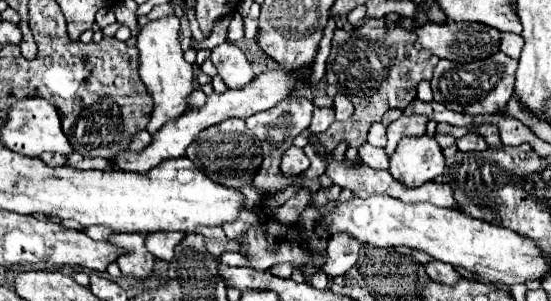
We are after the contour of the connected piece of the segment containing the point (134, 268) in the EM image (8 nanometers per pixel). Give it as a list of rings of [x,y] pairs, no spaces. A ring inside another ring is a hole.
[[[111,234],[109,242],[117,248],[123,248],[125,254],[117,258],[117,264],[123,272],[123,276],[143,280],[151,276],[155,256],[147,252],[143,244],[143,234]]]

